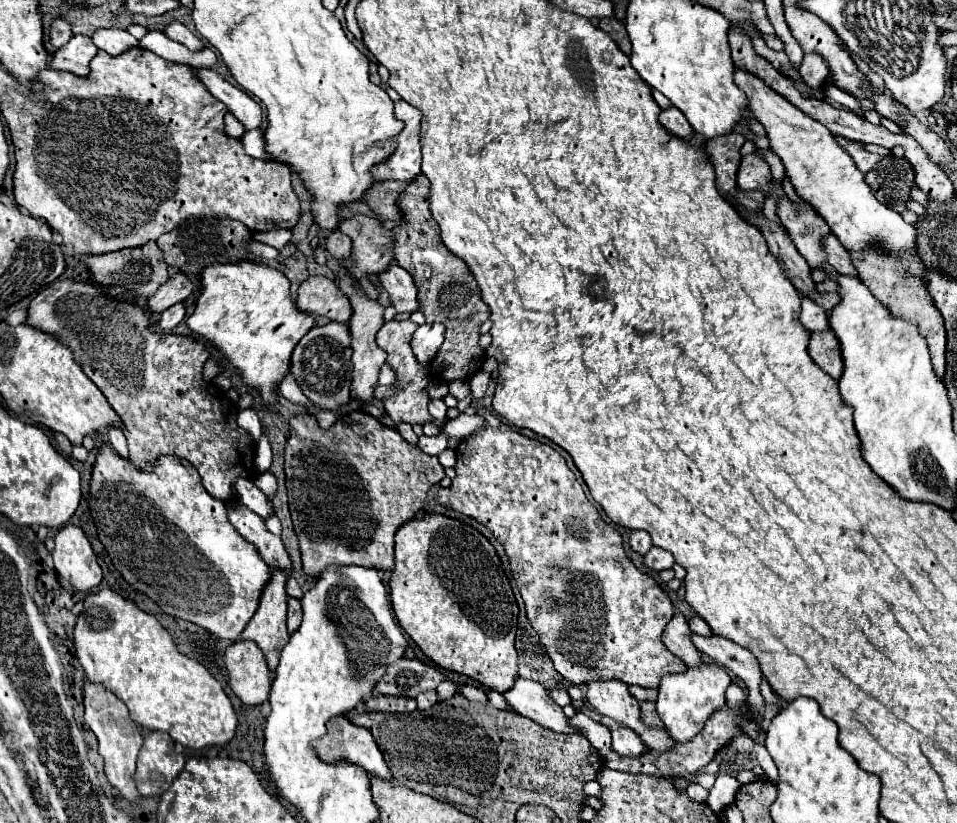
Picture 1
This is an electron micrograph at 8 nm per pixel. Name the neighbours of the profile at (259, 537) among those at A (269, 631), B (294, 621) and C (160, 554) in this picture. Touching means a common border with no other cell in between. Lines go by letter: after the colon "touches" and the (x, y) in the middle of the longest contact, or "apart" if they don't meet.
A: touches (282, 569)
B: apart
C: touches (245, 538)

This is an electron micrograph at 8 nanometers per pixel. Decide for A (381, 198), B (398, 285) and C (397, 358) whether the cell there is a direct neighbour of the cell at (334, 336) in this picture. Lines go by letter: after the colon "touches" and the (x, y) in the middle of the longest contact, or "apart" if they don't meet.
A: apart
B: apart
C: apart

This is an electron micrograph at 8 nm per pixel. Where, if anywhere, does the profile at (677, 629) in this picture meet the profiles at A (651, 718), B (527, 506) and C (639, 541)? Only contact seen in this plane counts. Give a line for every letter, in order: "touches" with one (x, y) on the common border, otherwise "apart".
A: apart
B: touches (666, 646)
C: apart

